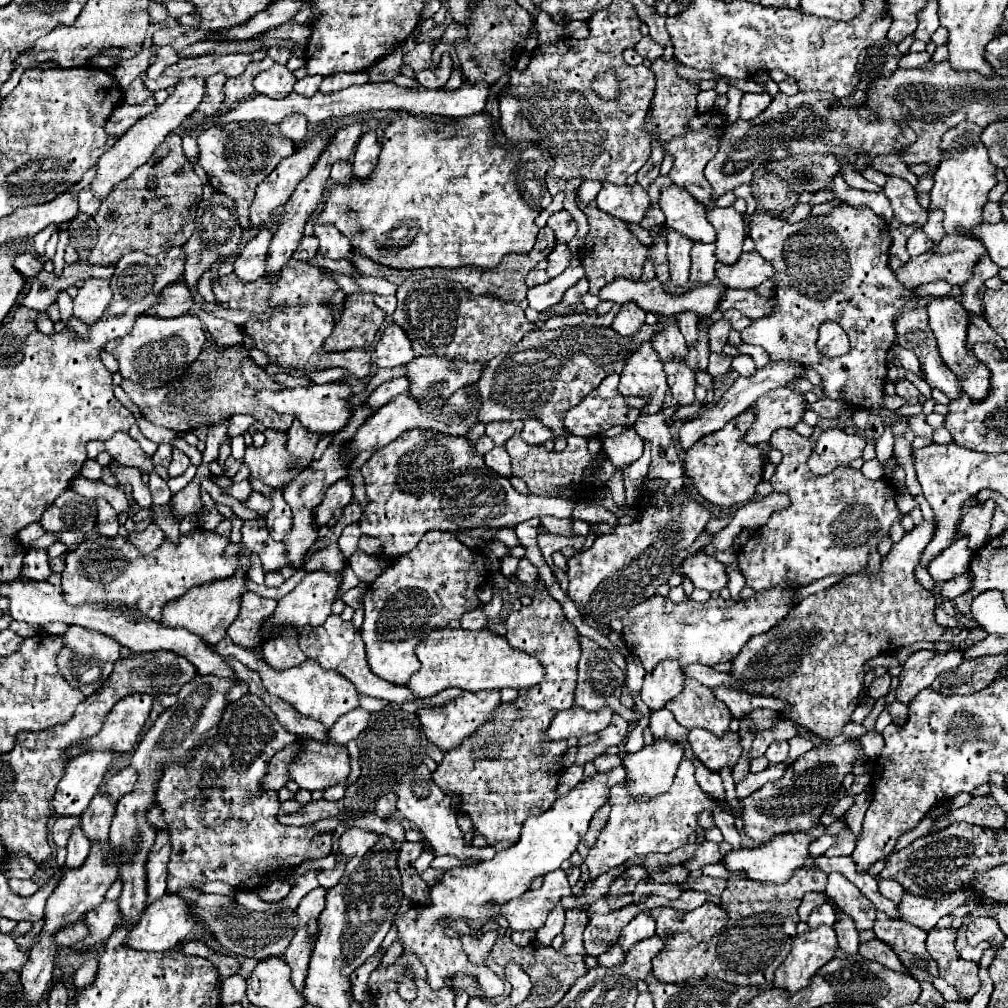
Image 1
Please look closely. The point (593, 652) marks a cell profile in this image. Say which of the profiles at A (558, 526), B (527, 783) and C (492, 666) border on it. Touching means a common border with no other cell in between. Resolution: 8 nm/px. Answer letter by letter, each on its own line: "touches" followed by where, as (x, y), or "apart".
A: apart
B: touches (577, 670)
C: apart

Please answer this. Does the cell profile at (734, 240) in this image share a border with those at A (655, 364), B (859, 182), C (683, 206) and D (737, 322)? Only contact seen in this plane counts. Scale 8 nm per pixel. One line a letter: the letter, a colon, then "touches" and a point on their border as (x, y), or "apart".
A: apart
B: apart
C: touches (710, 224)
D: apart

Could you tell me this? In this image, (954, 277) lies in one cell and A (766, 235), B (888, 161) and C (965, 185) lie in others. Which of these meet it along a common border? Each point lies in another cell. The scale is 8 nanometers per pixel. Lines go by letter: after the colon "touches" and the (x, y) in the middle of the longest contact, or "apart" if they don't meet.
A: touches (900, 282)
B: apart
C: touches (956, 235)

